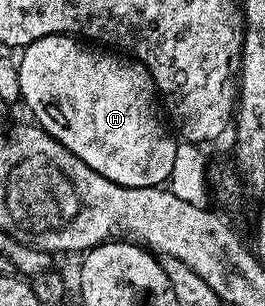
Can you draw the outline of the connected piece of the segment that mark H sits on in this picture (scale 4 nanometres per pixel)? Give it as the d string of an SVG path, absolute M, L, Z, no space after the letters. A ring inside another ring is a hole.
M48 35L31 41L16 60L20 102L29 106L36 126L42 127L52 139L63 144L95 174L120 187L162 186L171 173L178 140L167 130L163 119L161 124L157 116L159 92L153 85L151 73L132 57L104 55L101 51L88 51L84 45L71 35Z

